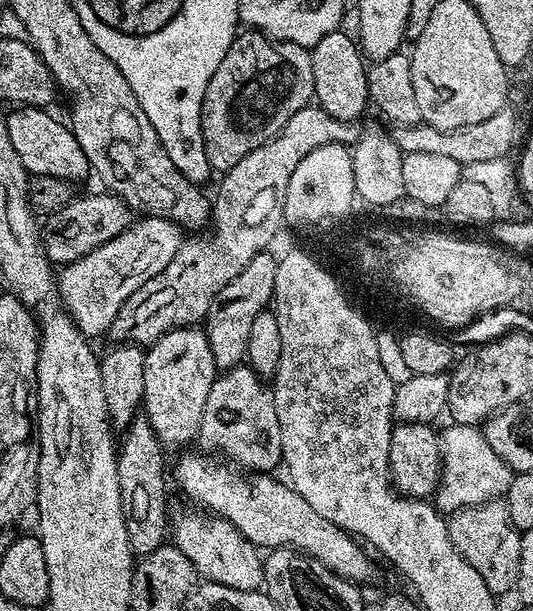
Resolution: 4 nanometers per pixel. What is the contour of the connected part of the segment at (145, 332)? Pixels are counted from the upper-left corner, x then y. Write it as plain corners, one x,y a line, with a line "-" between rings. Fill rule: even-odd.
317,104
300,108
300,112
296,112
296,116
292,116
292,120
288,120
288,124
284,124
284,128
275,138
260,144
260,148
248,152
248,156
244,156
244,160
240,160
240,164
236,164
231,170
227,170
221,175
222,183
219,184
218,191
212,194
214,234
202,232
197,236
187,237
176,252
176,256
172,256
172,260
168,260
168,268
164,268
164,272
160,272
155,278
148,280
148,284
136,288
136,292
132,292
132,296
128,296
128,300
124,300
120,312
116,312
116,320
112,320
108,331
109,337
114,337
113,341
118,344
149,344
181,326
198,326
205,319
220,288
224,288
224,284
228,284
228,280
240,276
240,272
244,272
248,260
256,257
263,248
269,247
266,245
277,236
278,229
284,226
282,213
286,203
288,180
292,180
292,172
296,172
296,164
300,164
300,160
304,160
304,156
308,156
308,152
312,152
324,144
333,142
353,144
357,142
359,135
358,122
336,120
336,116
328,116
328,112
324,112
322,107

